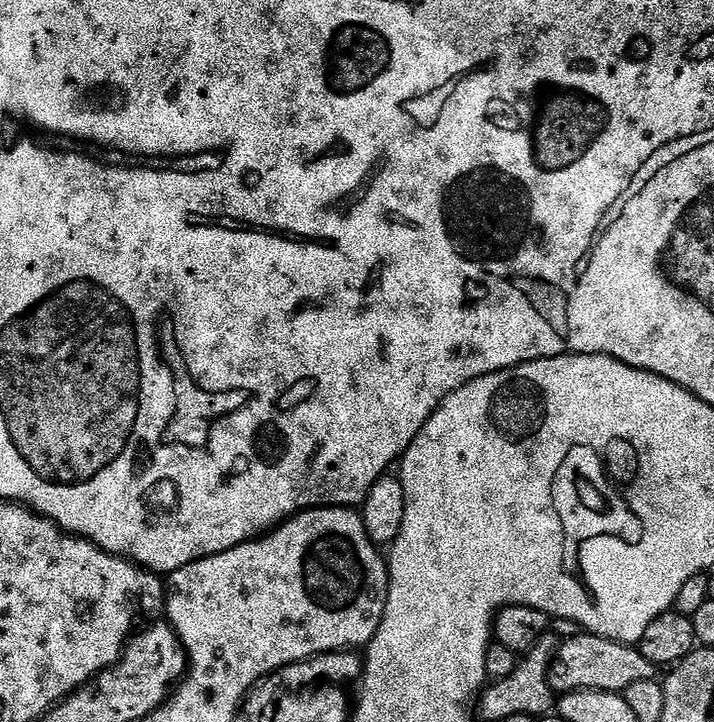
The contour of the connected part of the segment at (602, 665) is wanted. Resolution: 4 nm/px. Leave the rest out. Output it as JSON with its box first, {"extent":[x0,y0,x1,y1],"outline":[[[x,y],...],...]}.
{"extent":[548,634,657,693],"outline":[[[581,634],[568,639],[561,639],[556,656],[550,662],[548,681],[553,693],[581,692],[594,690],[595,692],[624,693],[626,686],[633,682],[646,682],[657,679],[657,665],[646,662],[642,658],[639,647],[631,644],[619,644],[601,636]]]}

